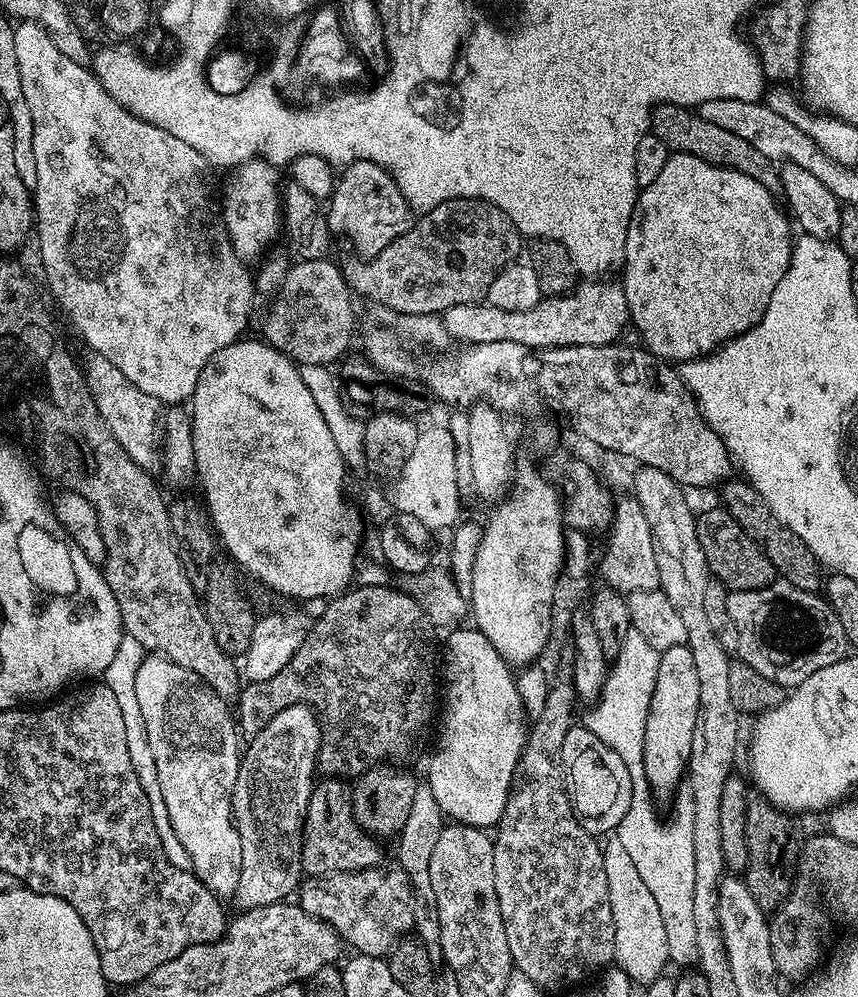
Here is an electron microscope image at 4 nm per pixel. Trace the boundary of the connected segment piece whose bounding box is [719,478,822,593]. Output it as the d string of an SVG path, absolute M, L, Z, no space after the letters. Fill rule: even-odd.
M729 479L719 489L720 496L724 499L721 500L723 507L727 508L728 513L746 530L746 534L762 549L766 558L770 558L779 579L807 592L819 593L822 588L822 575L820 576L822 565L810 550L810 546L806 546L806 542L802 542L802 538L798 538L798 534L794 534L794 530L790 530L790 526L786 526L772 514L770 506L762 498L762 494L758 494L747 479L736 479Z

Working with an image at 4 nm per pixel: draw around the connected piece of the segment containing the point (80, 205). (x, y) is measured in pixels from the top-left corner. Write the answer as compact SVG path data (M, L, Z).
M21 20L15 25L14 55L18 58L22 94L30 106L30 118L34 118L34 162L38 166L34 189L34 228L38 236L40 232L40 264L44 267L48 288L92 352L102 354L102 358L110 358L110 362L114 362L114 366L118 366L118 370L122 370L122 374L126 374L138 390L146 390L146 394L159 400L161 405L183 405L191 401L194 386L198 386L198 378L206 362L210 362L218 350L241 339L245 335L244 327L252 316L254 276L249 265L234 250L232 239L228 236L218 188L212 185L214 169L206 158L202 158L202 154L198 154L198 150L186 146L182 138L174 138L174 134L130 114L130 110L114 102L91 67L66 58L66 54L54 46L48 31L35 20Z

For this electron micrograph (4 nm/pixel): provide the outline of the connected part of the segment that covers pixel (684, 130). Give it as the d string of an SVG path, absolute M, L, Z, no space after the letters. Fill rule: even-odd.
M657 104L652 110L651 135L662 138L666 146L672 152L685 152L694 154L711 164L717 164L723 168L733 168L742 174L750 174L766 190L773 194L783 193L784 187L780 181L780 168L777 161L766 158L750 142L738 138L738 134L730 134L730 130L722 130L714 122L706 122L706 118L700 116L699 111L692 108L683 108L677 104Z

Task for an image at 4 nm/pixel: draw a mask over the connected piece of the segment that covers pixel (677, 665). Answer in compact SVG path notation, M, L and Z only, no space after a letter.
M687 644L670 646L670 650L660 653L658 678L654 682L654 694L650 698L644 735L644 769L648 785L657 797L671 797L677 791L675 788L685 779L699 713L700 691L694 654L690 654Z

